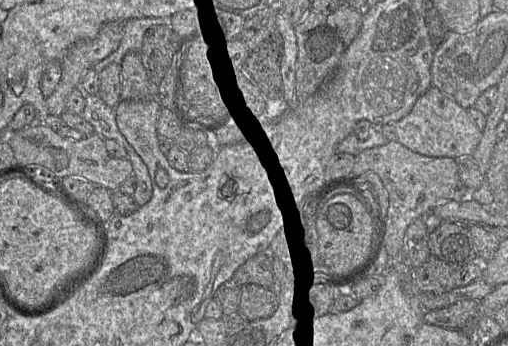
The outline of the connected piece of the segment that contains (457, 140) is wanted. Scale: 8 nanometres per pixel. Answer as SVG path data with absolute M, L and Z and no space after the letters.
M431 86L417 99L405 117L391 124L395 124L397 141L413 152L428 157L471 157L481 140L482 131L474 124L467 110Z

